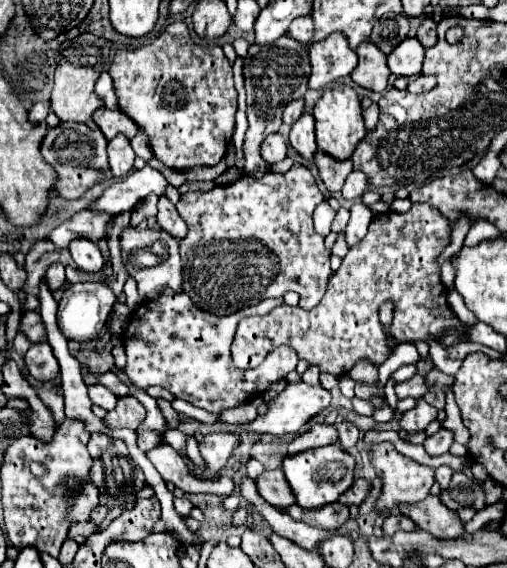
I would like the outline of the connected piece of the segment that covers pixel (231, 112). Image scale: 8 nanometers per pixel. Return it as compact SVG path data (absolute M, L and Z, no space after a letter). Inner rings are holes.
M175 21L169 23L169 27L149 45L117 49L109 75L113 77L119 109L147 133L149 147L161 163L175 171L189 171L199 165L217 165L223 161L235 129L237 91L233 87L231 63L219 45L193 43L187 25L183 21Z

